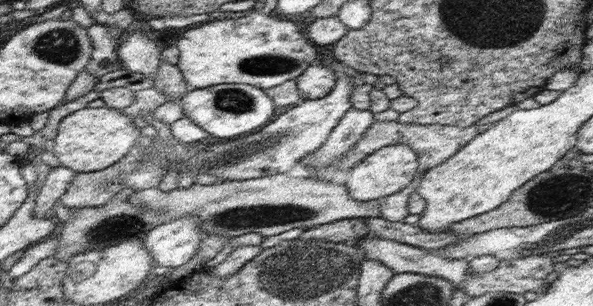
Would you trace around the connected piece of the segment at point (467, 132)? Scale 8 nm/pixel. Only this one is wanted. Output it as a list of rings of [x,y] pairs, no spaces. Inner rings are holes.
[[[397,120],[394,121],[373,121],[370,125],[370,129],[363,133],[362,137],[355,141],[353,148],[349,149],[349,152],[345,153],[345,156],[330,164],[329,167],[323,168],[308,168],[309,177],[314,179],[325,179],[330,181],[334,177],[334,172],[338,169],[350,169],[355,165],[358,165],[365,157],[368,157],[371,153],[386,147],[387,145],[396,145],[397,143],[403,143],[408,147],[411,147],[416,153],[418,158],[418,172],[420,169],[425,171],[431,170],[433,167],[448,161],[458,150],[461,150],[469,141],[472,141],[474,137],[478,135],[478,126],[472,124],[470,127],[456,127],[455,125],[420,125],[420,124],[401,124]]]

